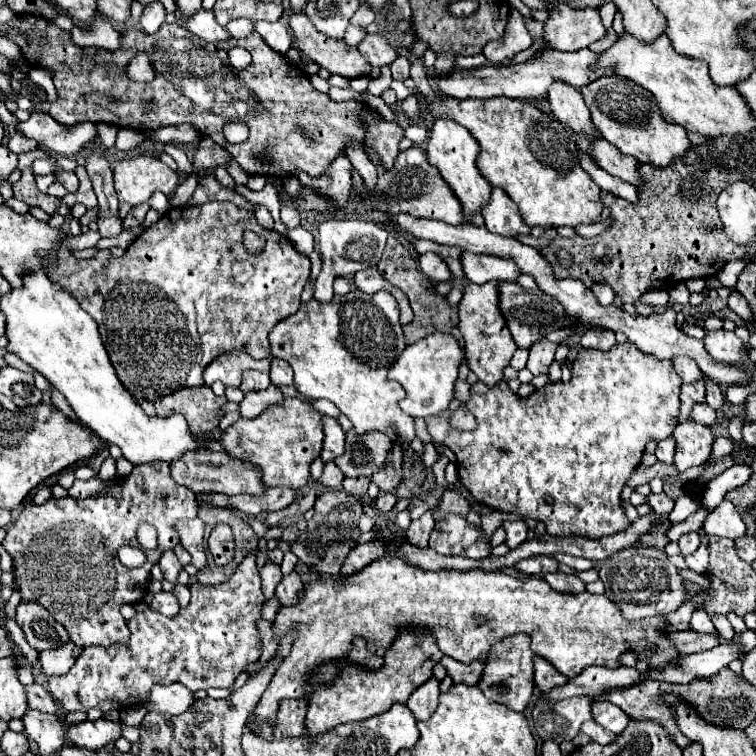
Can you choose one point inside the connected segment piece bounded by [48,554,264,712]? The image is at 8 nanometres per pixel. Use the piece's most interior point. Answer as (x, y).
(211, 641)

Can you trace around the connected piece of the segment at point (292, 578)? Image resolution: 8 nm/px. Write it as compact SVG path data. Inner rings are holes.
M292 572L290 576L284 576L276 588L276 596L282 606L298 604L298 600L302 600L302 596L304 596L304 584L302 584L300 576L296 572Z

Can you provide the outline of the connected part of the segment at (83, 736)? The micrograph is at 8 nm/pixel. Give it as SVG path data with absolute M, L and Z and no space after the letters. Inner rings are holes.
M100 718L96 722L84 720L80 724L72 724L68 728L68 740L74 746L82 746L88 750L96 750L120 738L120 724Z

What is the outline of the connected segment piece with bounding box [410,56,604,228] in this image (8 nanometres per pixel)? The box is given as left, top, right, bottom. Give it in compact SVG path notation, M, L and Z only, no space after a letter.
M422 56L412 60L410 76L424 96L434 116L452 118L478 140L482 152L478 158L480 174L494 186L500 186L516 202L522 220L528 226L578 226L598 222L604 204L598 184L578 166L578 146L572 132L554 116L542 112L524 100L512 98L438 98L430 88Z

